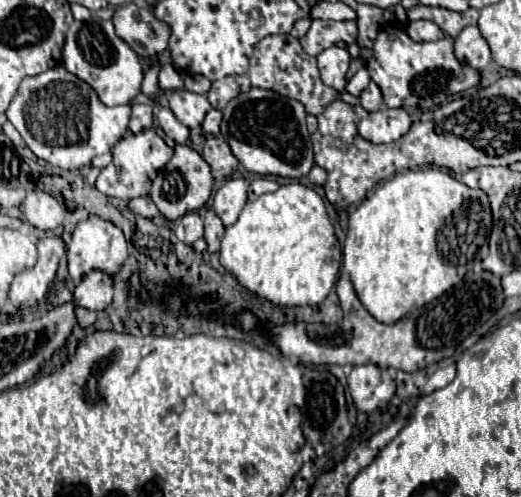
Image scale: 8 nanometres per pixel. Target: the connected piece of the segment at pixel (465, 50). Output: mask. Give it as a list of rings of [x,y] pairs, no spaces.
[[[477,26],[463,28],[461,34],[455,38],[453,46],[457,60],[475,70],[485,70],[491,62],[491,50],[487,48],[487,42],[479,34]]]

